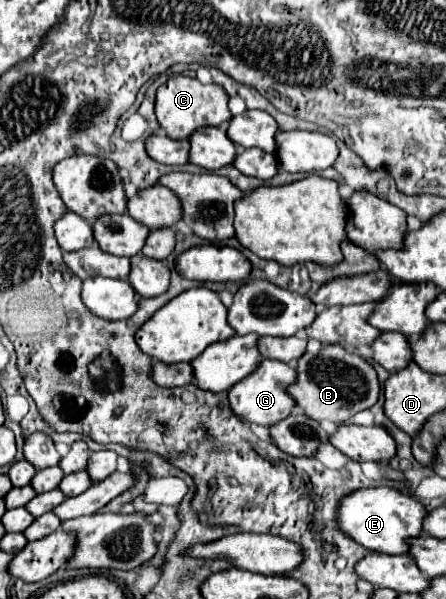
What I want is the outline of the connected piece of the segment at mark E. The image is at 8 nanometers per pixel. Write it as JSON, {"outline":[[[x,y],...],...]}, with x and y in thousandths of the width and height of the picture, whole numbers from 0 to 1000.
{"outline":[[[865,810],[789,820],[771,826],[753,846],[753,873],[771,893],[830,920],[870,927],[901,927],[915,920],[910,900],[946,890],[951,860],[955,850],[928,830]]]}

